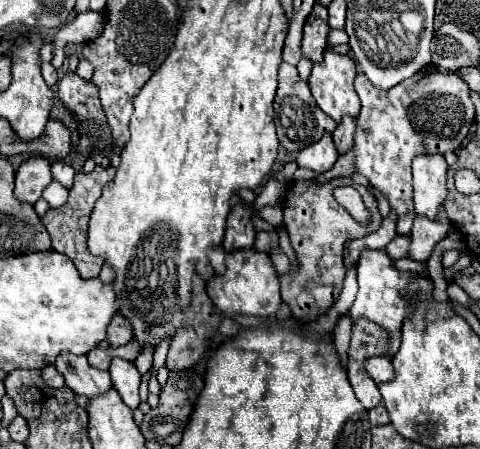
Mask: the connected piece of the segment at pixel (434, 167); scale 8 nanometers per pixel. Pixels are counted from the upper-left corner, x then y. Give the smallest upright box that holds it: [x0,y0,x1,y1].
[413,155,447,219]

